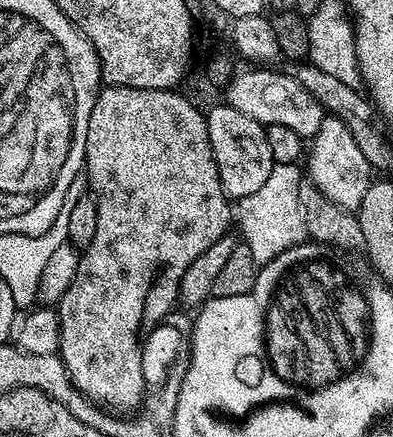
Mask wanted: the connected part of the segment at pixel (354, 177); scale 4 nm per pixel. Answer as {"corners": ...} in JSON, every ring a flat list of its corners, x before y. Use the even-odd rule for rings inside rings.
{"corners":[[328,113,324,114,321,129,317,129,317,133,309,140,309,150,305,155,306,163,306,178,317,189,321,189,321,193,325,193,325,197,329,197,333,205,341,205,341,209,352,213,358,212,365,197,365,189,369,189,373,181,373,168,364,154,357,149,357,142,354,141,343,119]]}

